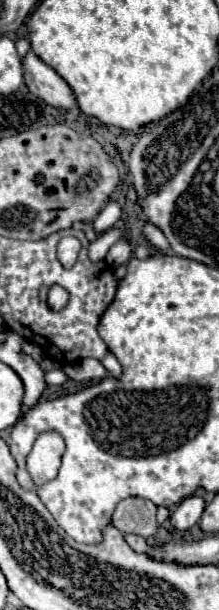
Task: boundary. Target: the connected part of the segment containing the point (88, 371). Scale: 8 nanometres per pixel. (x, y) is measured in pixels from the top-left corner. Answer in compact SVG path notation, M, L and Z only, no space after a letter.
M91 357L87 361L81 361L81 363L75 363L75 365L65 365L61 369L73 381L91 381L91 379L99 381L99 379L103 379L107 375L107 371L101 365L101 361L91 359Z

